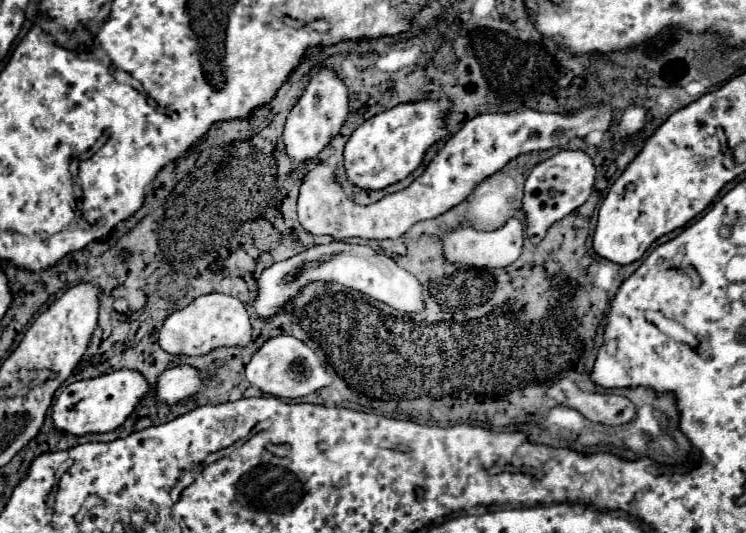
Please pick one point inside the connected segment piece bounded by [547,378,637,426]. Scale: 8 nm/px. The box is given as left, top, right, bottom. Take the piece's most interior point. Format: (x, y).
(608, 409)

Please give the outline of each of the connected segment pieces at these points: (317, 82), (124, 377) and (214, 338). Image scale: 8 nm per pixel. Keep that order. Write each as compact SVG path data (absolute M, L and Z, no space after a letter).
M329 66L321 68L319 74L315 74L309 80L303 96L297 100L297 104L287 116L285 132L283 132L287 154L299 162L317 156L339 134L347 114L349 114L349 92L345 82L339 78L339 74L333 68Z
M119 370L99 378L73 382L61 392L61 396L57 396L53 404L55 428L75 436L93 432L111 432L125 422L125 418L133 412L135 404L145 396L145 392L149 392L149 388L151 386L145 380L145 376L135 370Z
M207 294L173 312L159 330L159 346L169 354L203 356L219 346L241 346L251 340L251 322L239 298L229 294Z

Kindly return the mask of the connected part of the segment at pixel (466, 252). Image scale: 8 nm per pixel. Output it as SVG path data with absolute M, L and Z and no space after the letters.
M509 220L503 228L493 232L477 232L473 228L459 228L449 232L443 238L445 244L445 258L449 262L461 262L475 268L503 268L515 262L521 256L523 250L523 222L521 220Z

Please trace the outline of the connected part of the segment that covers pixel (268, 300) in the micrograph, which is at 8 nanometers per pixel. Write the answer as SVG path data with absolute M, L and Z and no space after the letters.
M333 240L331 244L311 246L301 254L295 254L283 262L275 262L265 268L257 280L259 294L253 302L255 316L263 322L275 318L299 292L311 282L329 282L329 284L343 284L357 292L367 294L373 300L385 302L395 310L401 312L419 312L423 310L423 288L419 280L397 266L397 262L381 252L375 252L371 246L349 244L341 240Z

